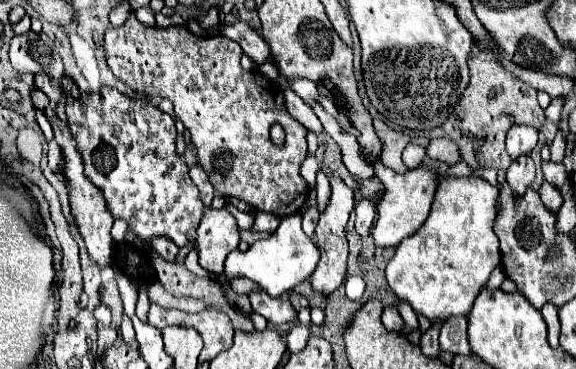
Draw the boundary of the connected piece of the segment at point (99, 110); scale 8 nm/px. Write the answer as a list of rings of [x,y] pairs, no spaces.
[[[110,87],[68,101],[66,115],[68,127],[76,139],[76,149],[84,161],[84,173],[94,185],[98,185],[98,189],[102,189],[112,217],[124,219],[128,229],[144,243],[150,243],[154,237],[166,237],[178,247],[192,245],[198,221],[202,221],[206,207],[202,205],[196,185],[190,181],[184,157],[176,153],[176,127],[172,117],[152,107],[148,99],[130,99]]]

